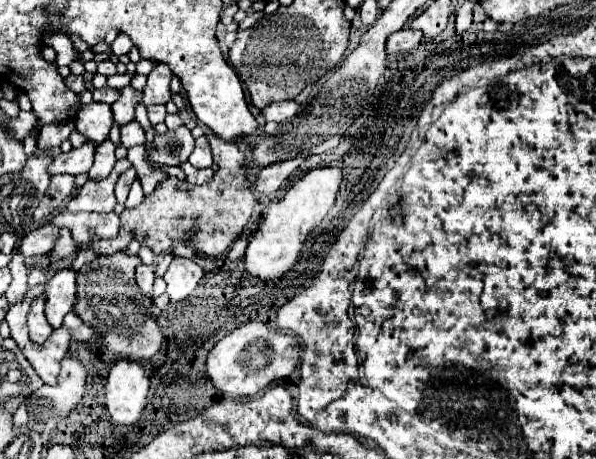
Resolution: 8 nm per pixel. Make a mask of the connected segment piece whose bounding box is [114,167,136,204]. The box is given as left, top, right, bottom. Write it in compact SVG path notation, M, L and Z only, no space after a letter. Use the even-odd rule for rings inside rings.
M130 167L126 173L122 173L122 175L118 177L118 181L116 181L114 189L117 203L124 204L127 200L128 193L130 191L130 185L132 185L134 177L136 177L136 171L134 171L134 167Z

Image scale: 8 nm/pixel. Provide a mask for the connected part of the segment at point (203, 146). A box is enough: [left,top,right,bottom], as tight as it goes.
[188,135,212,169]

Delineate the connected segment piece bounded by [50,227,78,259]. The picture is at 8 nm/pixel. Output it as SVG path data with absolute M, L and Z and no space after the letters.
M62 227L62 229L60 229L60 241L56 241L56 247L52 249L50 255L52 255L54 259L64 259L64 257L72 255L74 251L78 251L78 245L72 241L70 231L68 231L66 227Z

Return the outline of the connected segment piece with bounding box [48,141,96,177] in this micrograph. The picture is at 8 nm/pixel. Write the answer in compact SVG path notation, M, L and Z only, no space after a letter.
M88 141L82 147L72 149L70 153L60 153L48 167L48 173L50 175L72 175L72 177L88 173L92 167L94 149L96 149L96 145L92 145L92 141Z

